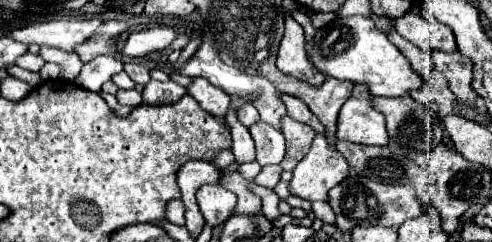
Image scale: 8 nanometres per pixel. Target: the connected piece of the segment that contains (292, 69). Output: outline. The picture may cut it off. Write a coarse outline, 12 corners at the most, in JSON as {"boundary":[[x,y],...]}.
{"boundary":[[286,16],[276,66],[312,86],[326,80],[310,66],[302,26]]}

